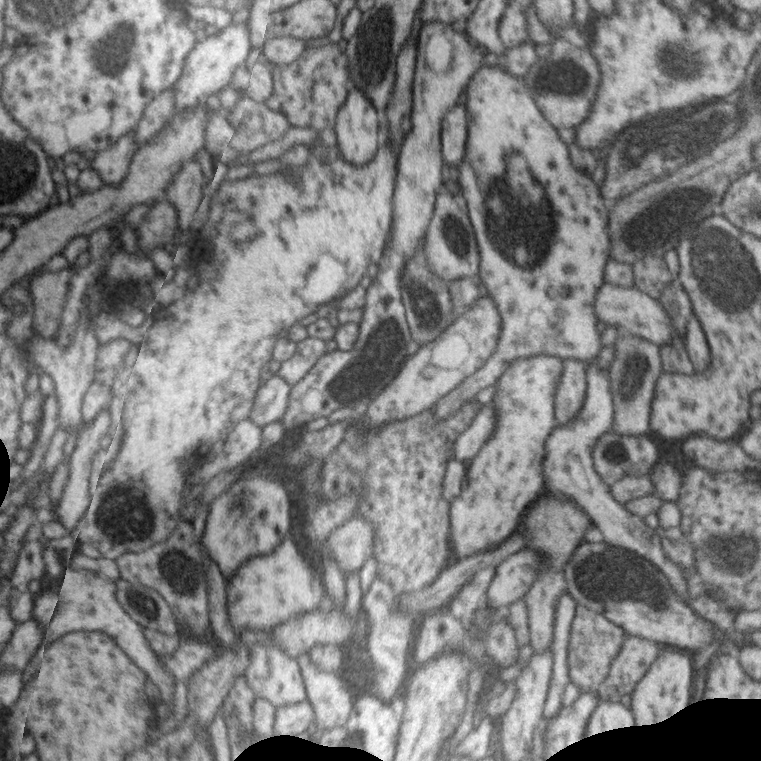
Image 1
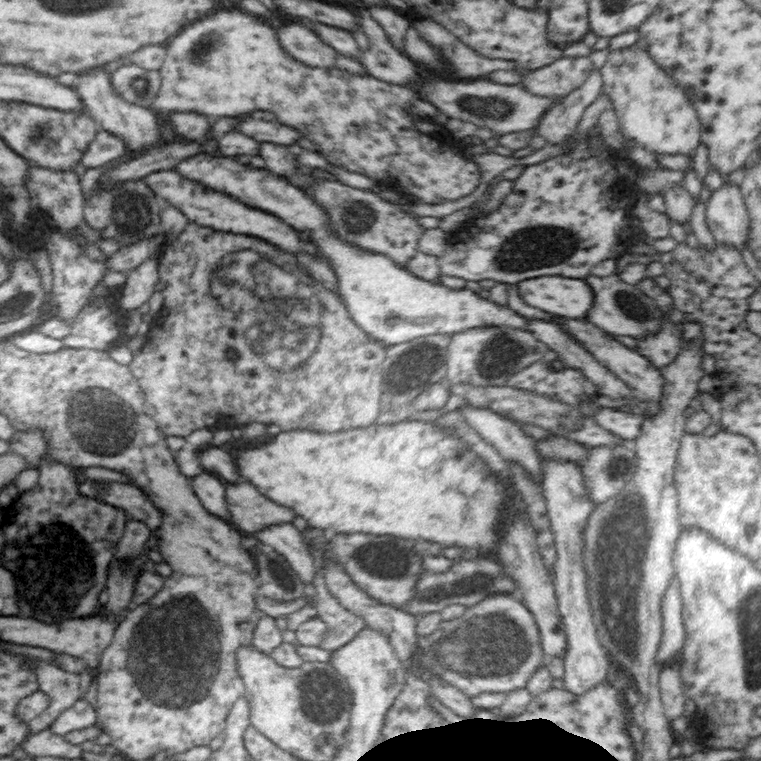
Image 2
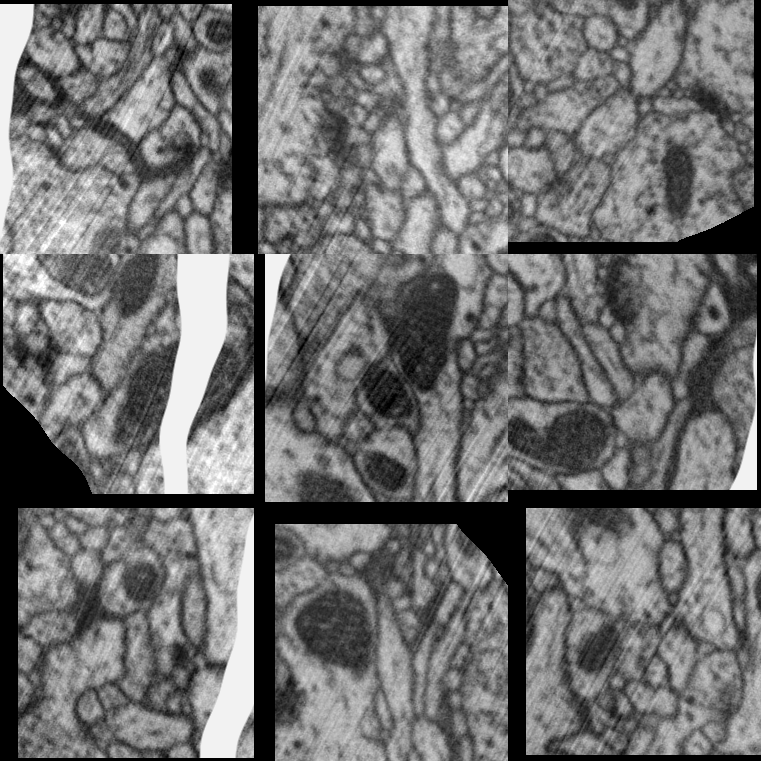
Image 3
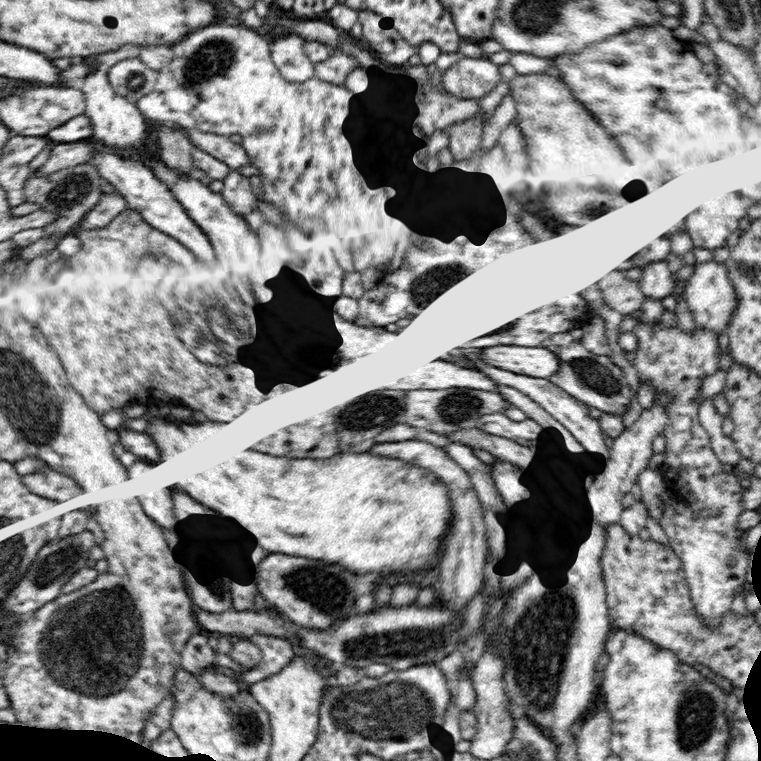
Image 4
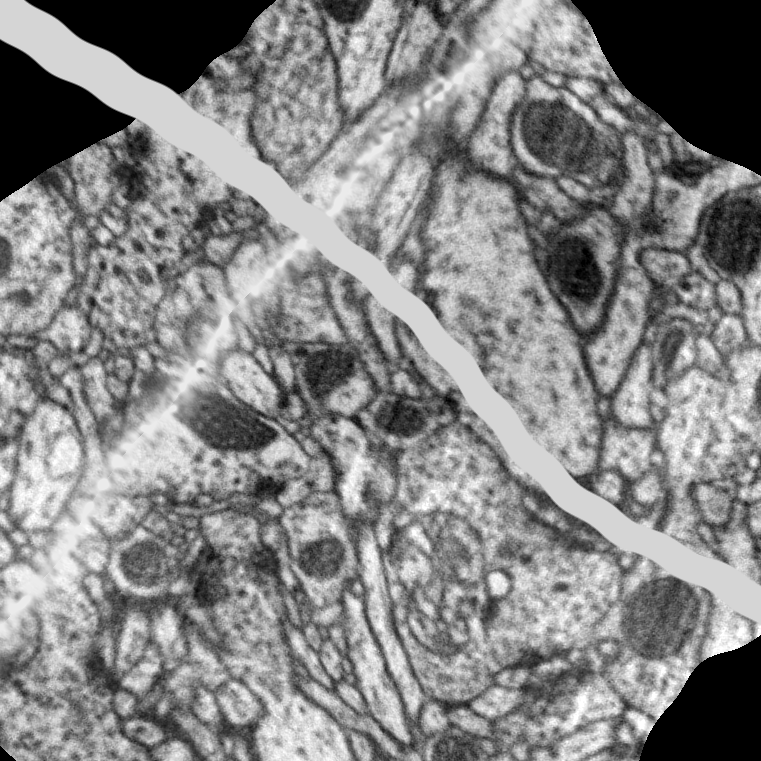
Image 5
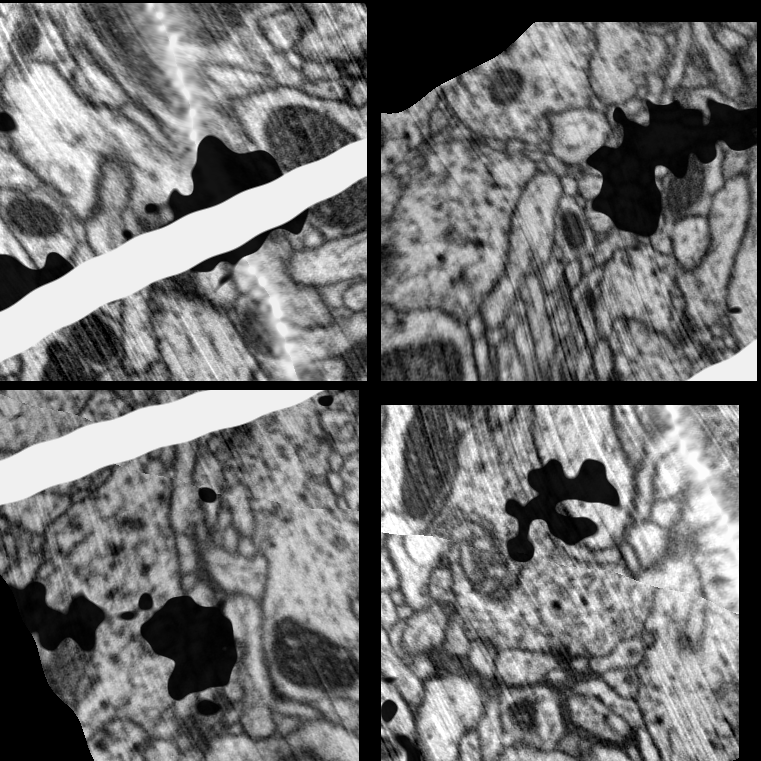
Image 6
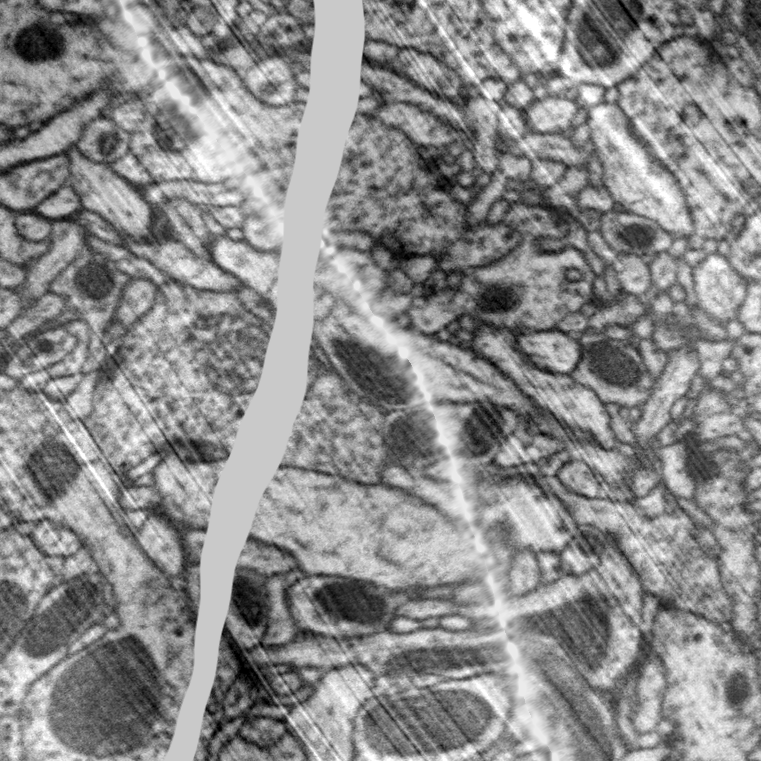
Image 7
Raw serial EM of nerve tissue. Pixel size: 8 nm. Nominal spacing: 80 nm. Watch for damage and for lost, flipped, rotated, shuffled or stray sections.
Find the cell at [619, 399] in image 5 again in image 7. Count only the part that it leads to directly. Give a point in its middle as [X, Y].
[280, 631]

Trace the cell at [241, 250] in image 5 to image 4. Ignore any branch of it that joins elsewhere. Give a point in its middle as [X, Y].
[570, 412]

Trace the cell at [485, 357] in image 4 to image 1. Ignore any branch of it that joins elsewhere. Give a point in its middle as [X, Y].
[357, 128]

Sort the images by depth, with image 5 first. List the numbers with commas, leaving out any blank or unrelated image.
5, 2, 4, 7, 6, 3, 1

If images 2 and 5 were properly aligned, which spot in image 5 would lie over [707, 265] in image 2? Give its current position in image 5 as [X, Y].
[112, 309]

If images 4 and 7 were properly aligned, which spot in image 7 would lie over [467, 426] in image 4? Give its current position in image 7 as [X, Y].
[489, 456]

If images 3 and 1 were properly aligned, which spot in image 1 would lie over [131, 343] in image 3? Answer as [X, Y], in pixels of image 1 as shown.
[699, 170]

